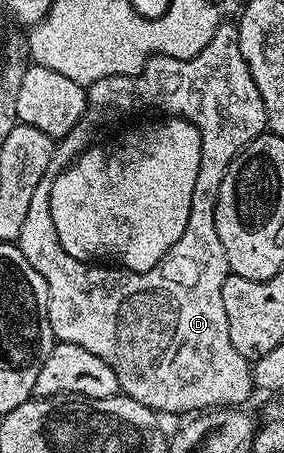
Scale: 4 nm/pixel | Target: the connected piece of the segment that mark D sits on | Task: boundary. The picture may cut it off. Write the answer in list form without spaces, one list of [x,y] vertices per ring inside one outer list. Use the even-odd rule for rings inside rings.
[[[220,22],[213,41],[197,57],[174,59],[153,55],[139,74],[101,77],[101,81],[90,83],[86,92],[88,124],[103,123],[142,107],[152,107],[163,111],[159,113],[164,116],[187,119],[199,130],[203,151],[197,181],[193,184],[193,198],[189,201],[185,233],[177,237],[177,245],[153,269],[124,271],[101,265],[101,287],[105,283],[105,291],[91,287],[91,275],[87,271],[92,264],[69,257],[61,249],[51,216],[52,177],[60,175],[89,146],[88,124],[81,122],[58,140],[47,174],[41,177],[37,189],[33,189],[33,201],[29,201],[29,210],[25,212],[17,246],[25,261],[45,277],[49,325],[58,342],[81,345],[81,349],[97,353],[101,361],[118,371],[126,382],[127,379],[131,382],[125,393],[151,411],[159,413],[180,407],[191,411],[187,413],[202,413],[208,410],[209,403],[199,395],[211,395],[214,391],[227,395],[230,391],[247,391],[253,387],[252,364],[229,341],[229,317],[225,317],[225,301],[221,297],[229,268],[225,245],[217,237],[217,197],[223,176],[217,173],[212,180],[209,177],[211,159],[220,159],[223,165],[230,163],[243,152],[245,145],[268,130],[261,93],[257,93],[249,65],[241,57],[238,26],[234,22]],[[109,302],[115,311],[111,323],[107,323]],[[126,313],[127,331],[131,335],[115,335]]]

